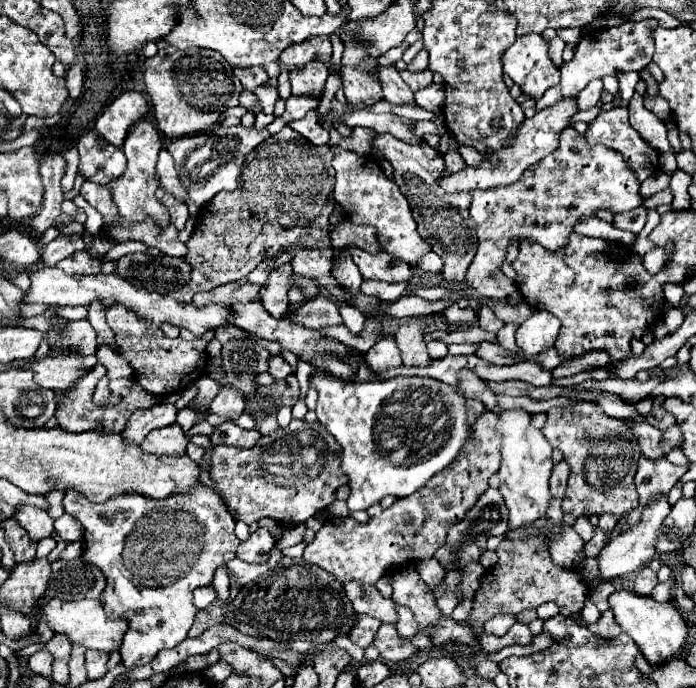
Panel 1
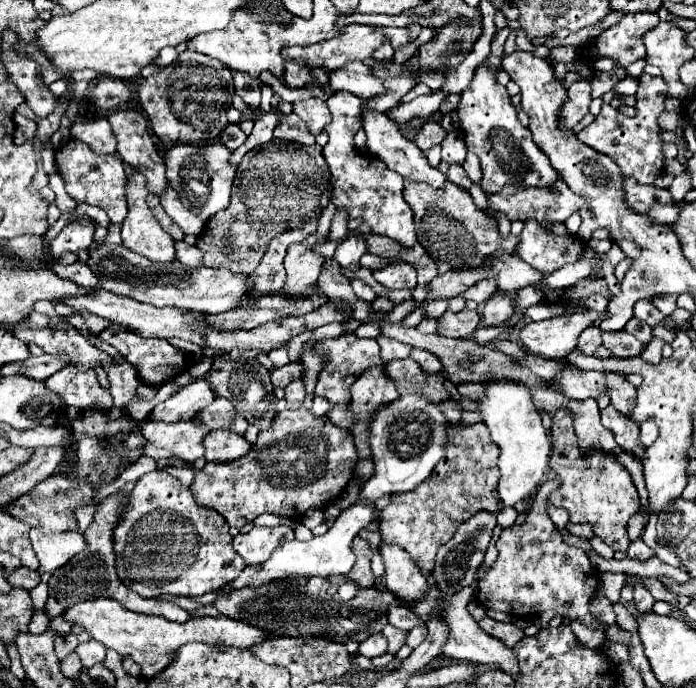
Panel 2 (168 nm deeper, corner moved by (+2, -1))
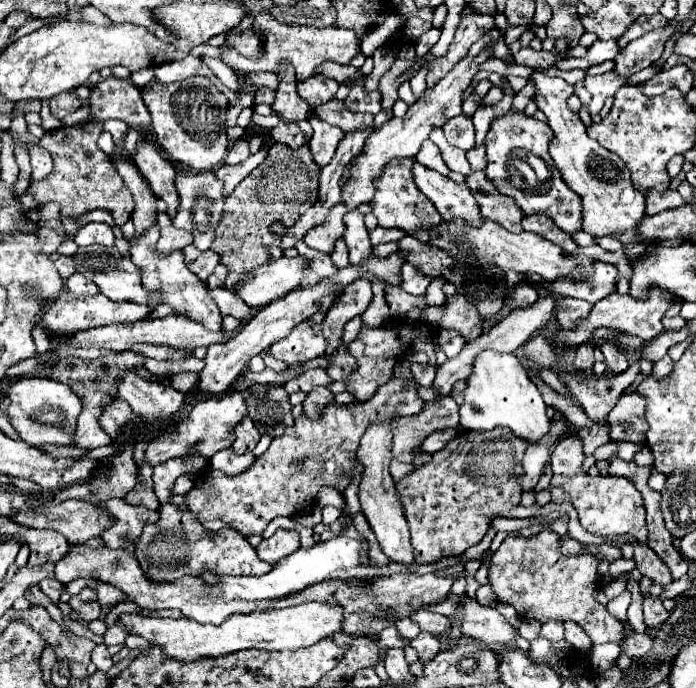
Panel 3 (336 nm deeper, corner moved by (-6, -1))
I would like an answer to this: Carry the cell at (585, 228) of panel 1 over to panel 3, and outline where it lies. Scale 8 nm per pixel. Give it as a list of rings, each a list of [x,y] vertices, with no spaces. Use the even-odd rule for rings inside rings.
[[[507,111],[503,117],[497,117],[491,123],[491,129],[485,139],[487,147],[487,179],[495,185],[495,189],[507,197],[513,197],[515,203],[523,209],[527,215],[545,213],[549,215],[555,225],[559,225],[565,233],[575,233],[583,227],[583,205],[581,197],[563,181],[559,169],[555,169],[551,155],[547,153],[547,141],[551,141],[551,129],[547,129],[547,123],[535,121],[533,117],[527,117],[525,113],[513,113]],[[529,157],[539,157],[549,171],[547,179],[539,179],[533,165],[529,163]]]

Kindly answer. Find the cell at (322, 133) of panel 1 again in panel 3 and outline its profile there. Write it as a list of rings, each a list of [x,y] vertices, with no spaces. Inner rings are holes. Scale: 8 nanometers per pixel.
[[[279,123],[277,127],[271,129],[271,139],[277,143],[283,143],[283,145],[289,145],[291,149],[307,143],[305,133],[301,131],[301,127],[297,123]]]

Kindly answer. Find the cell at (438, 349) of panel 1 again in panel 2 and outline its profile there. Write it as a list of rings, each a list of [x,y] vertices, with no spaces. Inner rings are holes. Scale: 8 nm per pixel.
[[[413,349],[409,357],[411,357],[413,361],[417,361],[425,373],[431,373],[431,375],[433,375],[433,373],[439,373],[439,371],[441,371],[441,361],[439,361],[433,353],[429,353],[429,351]]]

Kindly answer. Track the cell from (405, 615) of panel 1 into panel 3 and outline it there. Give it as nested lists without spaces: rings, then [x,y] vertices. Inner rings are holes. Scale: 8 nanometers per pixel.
[[[421,633],[421,635],[411,643],[411,647],[417,649],[419,661],[421,661],[421,663],[427,663],[427,661],[431,661],[431,657],[435,657],[435,655],[441,651],[441,641],[439,641],[435,635],[431,635],[431,633]]]

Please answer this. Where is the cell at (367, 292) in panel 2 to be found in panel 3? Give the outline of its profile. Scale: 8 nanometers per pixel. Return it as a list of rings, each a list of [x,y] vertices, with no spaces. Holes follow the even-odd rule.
[[[359,279],[347,285],[347,289],[337,299],[337,303],[329,309],[325,323],[323,323],[323,335],[329,341],[327,353],[333,353],[337,345],[341,343],[339,337],[341,337],[343,325],[355,315],[361,315],[369,307],[371,299],[373,299],[373,291],[371,291],[369,279]]]

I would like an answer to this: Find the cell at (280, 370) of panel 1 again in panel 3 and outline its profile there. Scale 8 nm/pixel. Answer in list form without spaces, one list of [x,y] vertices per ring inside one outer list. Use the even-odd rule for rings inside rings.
[[[317,367],[317,369],[305,369],[299,377],[291,379],[291,381],[289,381],[289,383],[285,383],[283,387],[285,387],[285,391],[287,391],[287,393],[295,393],[295,391],[309,393],[311,389],[315,389],[315,387],[319,387],[319,385],[327,387],[329,383],[331,383],[331,379],[327,377],[325,369]]]

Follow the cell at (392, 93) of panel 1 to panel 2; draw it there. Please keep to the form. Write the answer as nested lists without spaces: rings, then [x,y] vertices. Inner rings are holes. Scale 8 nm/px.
[[[361,61],[347,63],[343,65],[343,69],[335,69],[331,73],[329,73],[329,87],[333,85],[333,91],[351,91],[359,99],[369,99],[385,91],[383,81],[375,79],[369,67]]]

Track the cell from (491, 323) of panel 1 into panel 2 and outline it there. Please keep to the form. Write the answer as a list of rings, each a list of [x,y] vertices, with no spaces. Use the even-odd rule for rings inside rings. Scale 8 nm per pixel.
[[[507,293],[493,295],[483,307],[483,325],[487,327],[503,325],[513,315],[513,309],[515,309],[515,303],[511,295]]]

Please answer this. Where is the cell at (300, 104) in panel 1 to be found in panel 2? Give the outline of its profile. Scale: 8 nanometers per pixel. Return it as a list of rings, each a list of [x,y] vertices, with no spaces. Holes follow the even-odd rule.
[[[269,111],[269,113],[259,115],[259,117],[255,119],[253,133],[247,137],[247,141],[245,141],[241,147],[237,147],[237,149],[231,153],[231,165],[239,165],[241,159],[243,159],[243,155],[245,155],[247,151],[251,151],[251,149],[255,149],[255,147],[259,147],[259,145],[269,143],[269,141],[273,139],[273,129],[275,129],[275,125],[279,123],[279,119],[281,119],[281,113],[279,113],[279,111]]]

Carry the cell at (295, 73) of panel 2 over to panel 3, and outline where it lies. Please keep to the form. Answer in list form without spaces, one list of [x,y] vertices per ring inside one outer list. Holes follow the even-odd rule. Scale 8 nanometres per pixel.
[[[321,75],[309,77],[307,81],[297,81],[299,95],[313,107],[323,105],[329,99],[333,99],[337,89],[339,89],[339,85],[333,79],[327,79],[327,77],[321,77]]]

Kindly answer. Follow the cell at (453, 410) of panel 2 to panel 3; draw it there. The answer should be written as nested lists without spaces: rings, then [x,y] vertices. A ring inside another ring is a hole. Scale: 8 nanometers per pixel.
[[[451,395],[439,401],[429,401],[427,409],[415,417],[401,417],[395,429],[391,455],[401,463],[411,463],[413,451],[421,447],[423,439],[433,431],[445,431],[459,425],[459,405]]]

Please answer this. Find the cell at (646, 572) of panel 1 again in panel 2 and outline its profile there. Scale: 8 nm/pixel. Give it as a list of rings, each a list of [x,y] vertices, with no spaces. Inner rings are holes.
[[[637,585],[635,587],[635,607],[637,607],[637,611],[647,613],[647,611],[653,609],[653,603],[655,603],[655,599],[649,593],[649,589],[645,589],[643,585]]]

